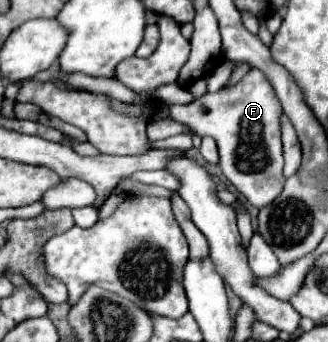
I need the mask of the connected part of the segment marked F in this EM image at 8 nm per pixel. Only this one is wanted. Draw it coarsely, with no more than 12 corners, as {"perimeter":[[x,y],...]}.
{"perimeter":[[262,71],[170,115],[216,139],[262,209],[286,183],[282,107]]}

